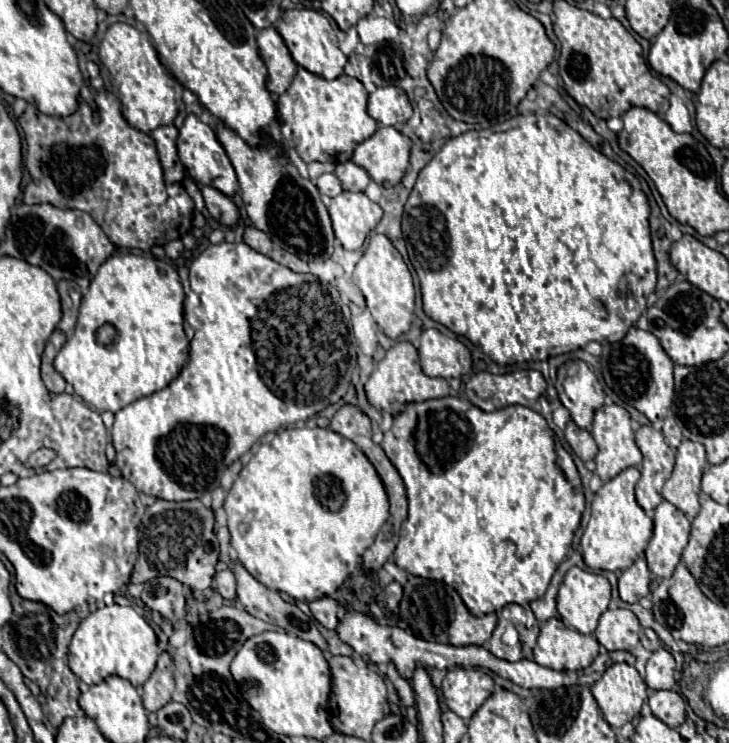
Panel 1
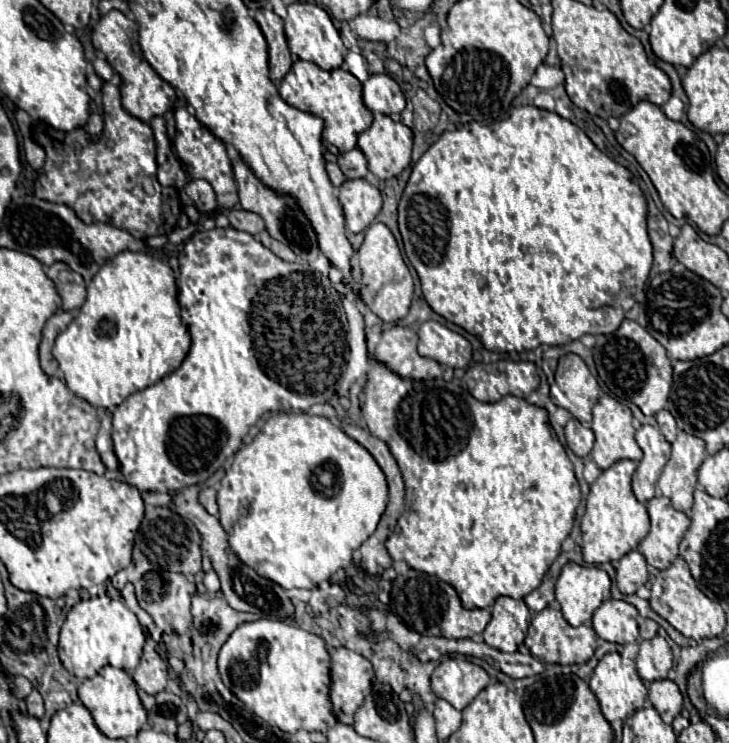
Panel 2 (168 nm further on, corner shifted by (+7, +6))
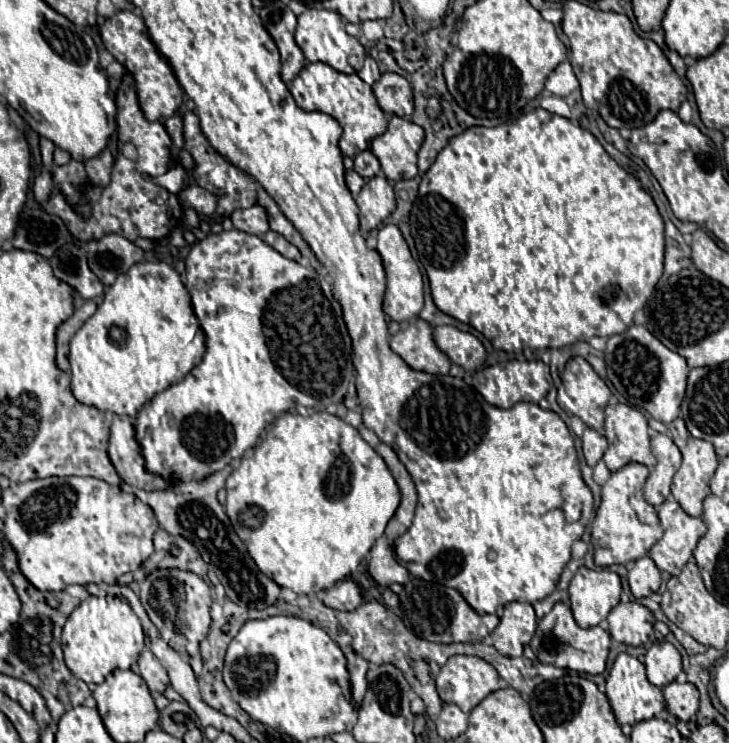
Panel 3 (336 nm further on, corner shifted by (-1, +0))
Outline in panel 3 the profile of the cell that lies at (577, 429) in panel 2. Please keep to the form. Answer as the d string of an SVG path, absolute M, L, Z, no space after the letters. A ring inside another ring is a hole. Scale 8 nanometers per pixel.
M587 428L581 436L581 442L583 442L583 456L585 456L587 464L595 466L601 460L603 452L607 450L607 438L601 432Z

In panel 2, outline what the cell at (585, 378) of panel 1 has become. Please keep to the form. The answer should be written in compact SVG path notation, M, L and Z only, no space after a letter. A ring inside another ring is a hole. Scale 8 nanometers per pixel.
M565 354L559 358L554 375L550 395L557 405L571 412L583 426L591 426L591 410L599 398L599 384L585 362L577 354Z

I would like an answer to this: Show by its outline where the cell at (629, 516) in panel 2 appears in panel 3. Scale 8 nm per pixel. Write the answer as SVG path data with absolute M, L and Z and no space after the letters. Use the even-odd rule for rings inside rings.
M627 464L621 470L613 472L611 478L601 488L601 504L591 530L591 544L595 548L595 564L605 568L613 564L635 562L651 550L651 546L663 536L657 512L643 498L643 484L649 476L649 470L643 464Z

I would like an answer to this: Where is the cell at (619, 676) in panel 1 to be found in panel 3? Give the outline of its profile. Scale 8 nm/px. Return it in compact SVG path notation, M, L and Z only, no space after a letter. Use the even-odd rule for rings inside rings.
M619 654L609 670L609 676L607 676L607 698L609 698L609 704L615 712L615 718L619 724L637 724L641 720L649 720L649 718L655 718L663 712L665 708L665 700L663 700L663 692L661 688L653 686L647 676L645 676L645 666L629 656L629 654Z

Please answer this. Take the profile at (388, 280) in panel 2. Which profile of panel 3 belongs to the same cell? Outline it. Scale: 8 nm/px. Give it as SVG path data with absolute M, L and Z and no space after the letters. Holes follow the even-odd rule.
M387 224L387 226L379 228L377 252L381 254L385 276L387 276L387 292L385 292L385 300L383 300L383 312L395 322L405 322L405 320L419 316L419 312L423 308L423 278L417 268L417 262L413 260L413 256L409 252L409 246L397 226Z

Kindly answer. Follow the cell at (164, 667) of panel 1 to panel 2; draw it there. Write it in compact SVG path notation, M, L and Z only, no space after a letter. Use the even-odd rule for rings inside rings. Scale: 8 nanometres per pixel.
M149 642L143 648L143 656L139 666L131 672L133 680L137 682L139 688L143 688L147 694L157 694L165 688L167 680L169 680L169 672L167 672L167 662L159 656L159 652L155 650L155 644Z

